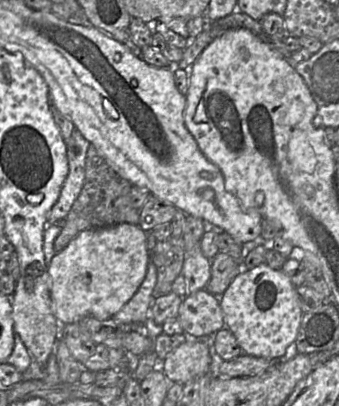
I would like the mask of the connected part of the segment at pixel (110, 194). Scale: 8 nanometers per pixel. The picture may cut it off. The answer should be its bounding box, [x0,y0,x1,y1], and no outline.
[54,144,140,252]

